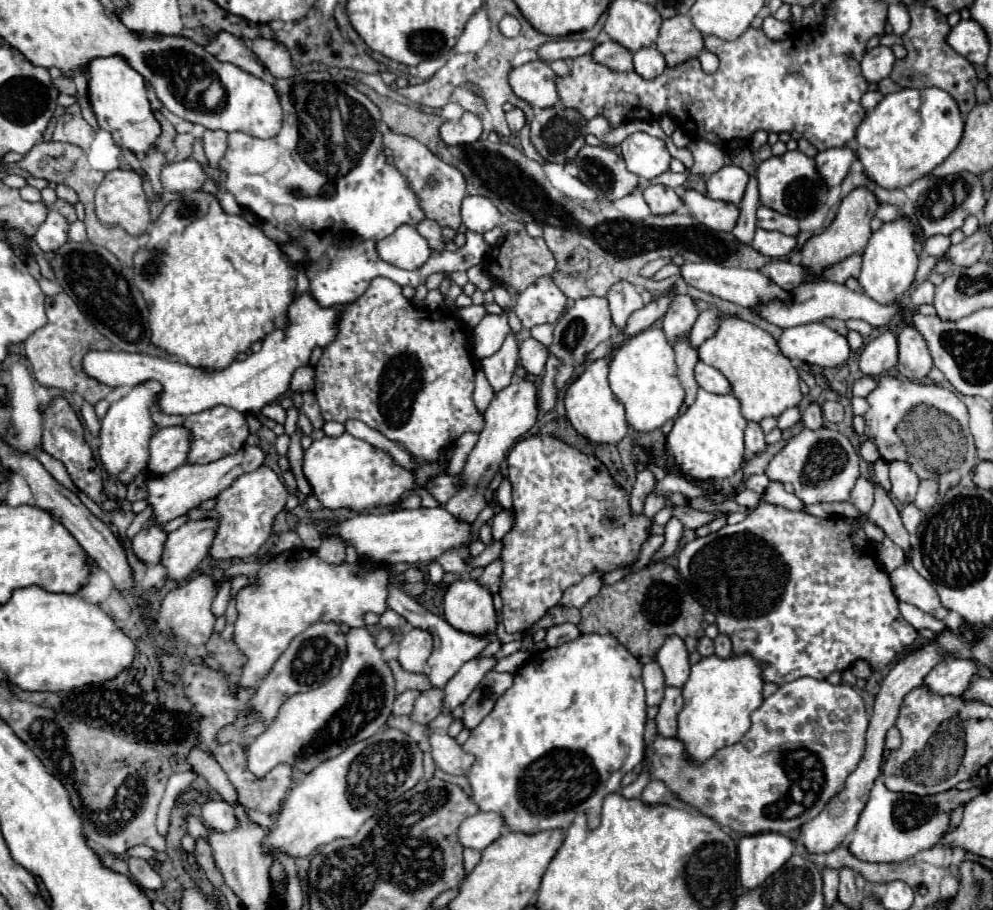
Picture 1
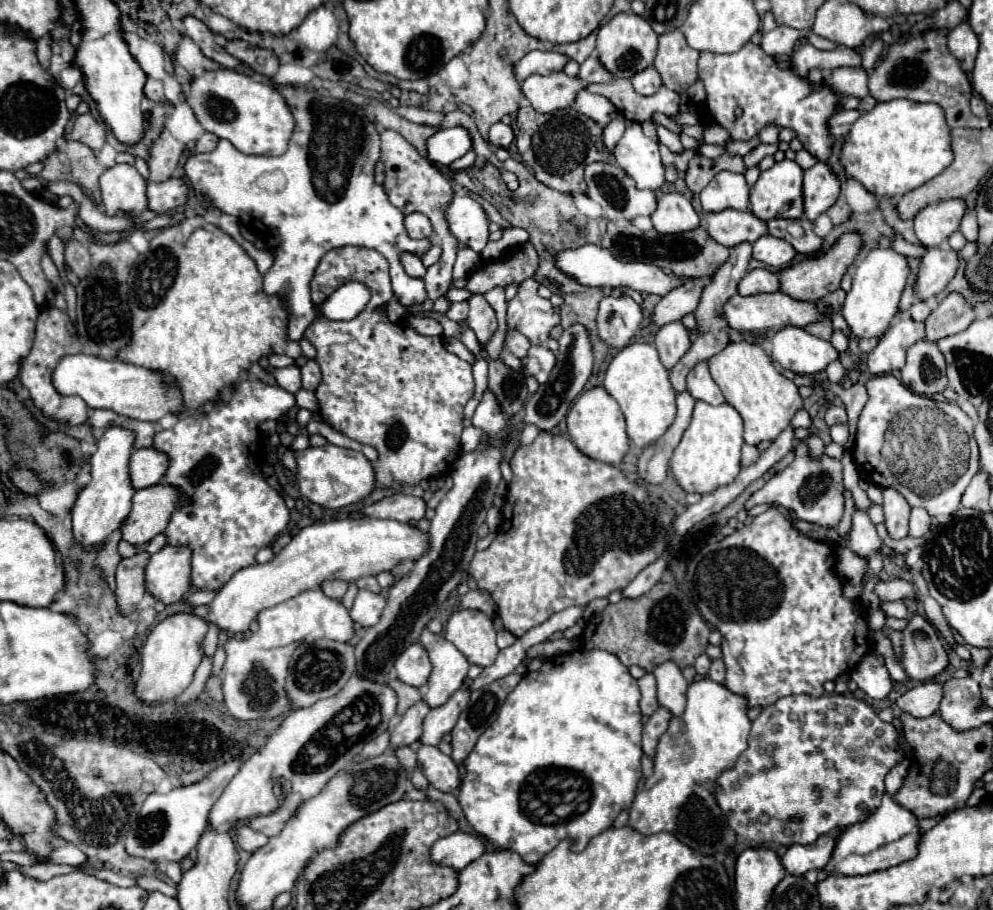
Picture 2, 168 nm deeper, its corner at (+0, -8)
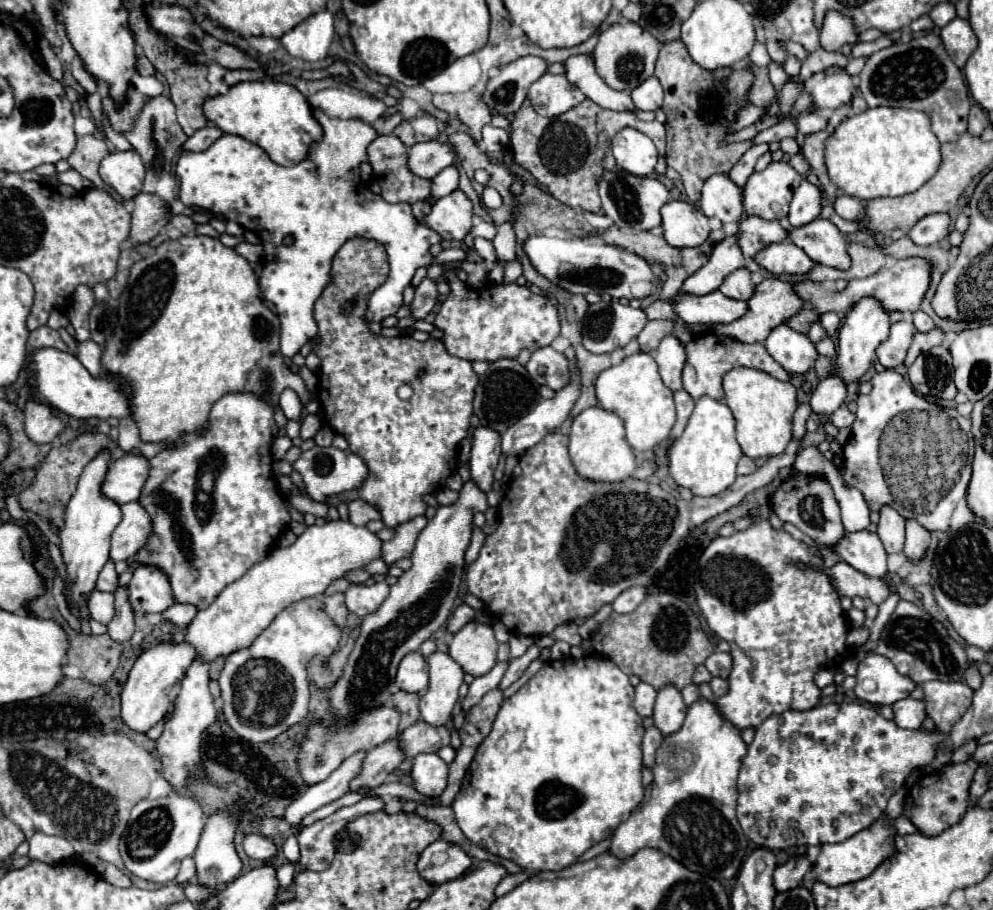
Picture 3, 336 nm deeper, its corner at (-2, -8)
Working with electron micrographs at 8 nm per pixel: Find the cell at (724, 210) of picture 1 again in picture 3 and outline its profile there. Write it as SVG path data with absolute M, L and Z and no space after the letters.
M745 217L745 221L739 223L739 229L739 245L743 249L743 255L751 259L767 245L781 243L789 235L789 231L779 221L767 221L761 217Z

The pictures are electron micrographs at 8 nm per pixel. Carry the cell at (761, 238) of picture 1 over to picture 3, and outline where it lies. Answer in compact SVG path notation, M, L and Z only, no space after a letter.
M791 241L765 247L759 255L755 255L755 261L773 275L805 275L815 265L815 261L811 261L807 253Z

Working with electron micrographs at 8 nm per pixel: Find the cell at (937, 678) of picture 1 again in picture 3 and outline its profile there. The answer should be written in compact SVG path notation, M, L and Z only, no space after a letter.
M911 697L893 703L893 723L901 729L919 729L925 719L925 703L915 701Z

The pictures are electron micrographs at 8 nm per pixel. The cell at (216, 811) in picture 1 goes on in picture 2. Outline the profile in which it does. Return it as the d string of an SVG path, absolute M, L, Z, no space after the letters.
M241 823L235 827L235 837L237 837L237 845L249 853L253 853L255 849L263 847L267 843L267 835L259 833L259 831L253 831L249 825Z

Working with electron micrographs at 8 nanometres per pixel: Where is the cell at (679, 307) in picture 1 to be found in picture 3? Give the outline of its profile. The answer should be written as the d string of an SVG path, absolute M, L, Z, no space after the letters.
M675 337L663 339L661 345L655 351L655 361L657 361L657 367L659 367L659 375L671 391L679 391L683 387L681 385L681 371L683 371L685 359L687 359L685 347Z

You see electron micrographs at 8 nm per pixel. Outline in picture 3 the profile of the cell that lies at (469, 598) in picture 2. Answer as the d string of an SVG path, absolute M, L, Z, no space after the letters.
M459 605L455 611L453 611L453 615L449 617L449 623L447 623L447 633L449 635L453 635L453 633L457 633L463 625L467 625L469 621L473 621L473 617L475 617L475 611L469 607L469 605Z

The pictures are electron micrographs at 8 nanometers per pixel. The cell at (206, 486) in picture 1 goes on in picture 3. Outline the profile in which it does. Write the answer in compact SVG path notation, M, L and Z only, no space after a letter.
M137 501L125 503L121 507L123 519L111 533L111 551L109 559L113 563L127 561L143 547L143 539L147 539L147 527L151 527L151 519L147 519L147 513L143 507L139 507Z

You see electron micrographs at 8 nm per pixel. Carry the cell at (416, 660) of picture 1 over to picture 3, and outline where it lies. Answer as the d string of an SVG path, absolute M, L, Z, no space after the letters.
M419 651L403 657L403 661L399 663L395 683L399 685L399 689L407 693L421 693L427 689L427 683L429 683L427 661Z

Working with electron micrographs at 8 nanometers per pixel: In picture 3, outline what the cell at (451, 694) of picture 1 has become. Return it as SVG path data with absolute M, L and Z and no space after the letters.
M423 721L411 725L399 735L399 747L407 759L415 759L419 753L437 753L449 743L451 737L445 727L427 727Z

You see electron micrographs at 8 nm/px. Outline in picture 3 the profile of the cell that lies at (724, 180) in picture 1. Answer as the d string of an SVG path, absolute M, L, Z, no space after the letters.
M713 175L703 187L699 207L707 217L717 217L721 223L739 223L743 217L743 191L729 175Z

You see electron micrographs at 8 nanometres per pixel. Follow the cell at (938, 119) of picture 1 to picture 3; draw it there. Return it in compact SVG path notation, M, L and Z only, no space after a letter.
M875 107L847 117L825 141L825 165L831 181L845 195L859 199L899 197L917 191L941 163L941 143L921 111Z

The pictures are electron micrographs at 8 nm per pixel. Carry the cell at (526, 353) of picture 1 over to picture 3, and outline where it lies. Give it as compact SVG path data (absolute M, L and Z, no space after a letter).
M541 347L533 351L527 363L527 373L533 381L537 381L539 385L547 385L553 391L563 389L571 377L567 357L557 353L553 347Z

